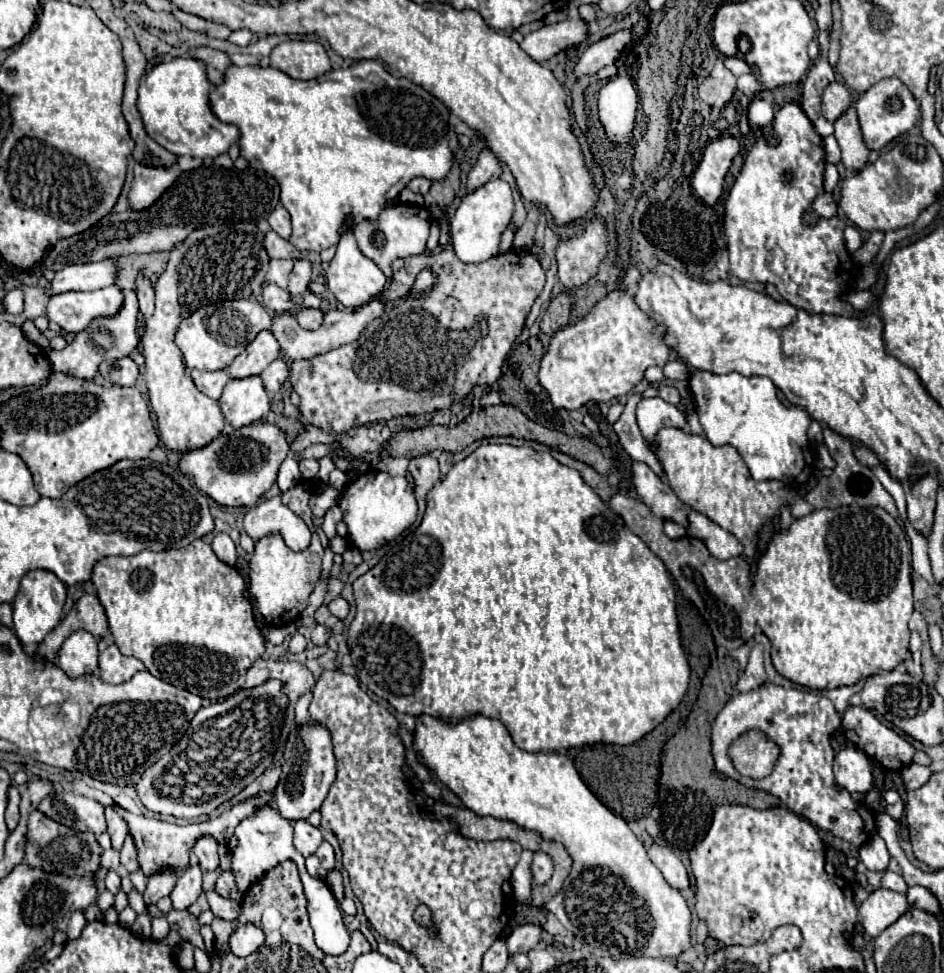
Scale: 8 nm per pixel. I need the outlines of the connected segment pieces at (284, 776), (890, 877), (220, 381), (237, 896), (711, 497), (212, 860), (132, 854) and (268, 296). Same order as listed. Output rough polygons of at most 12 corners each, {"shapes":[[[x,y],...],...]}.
{"shapes":[[[322,724],[286,744],[276,808],[286,820],[318,810],[336,778]],[[886,870],[882,888],[906,894],[908,886],[900,874]],[[192,370],[200,392],[218,400],[228,382],[224,370]],[[230,870],[222,872],[216,892],[224,898],[242,900]],[[678,428],[654,452],[676,496],[756,552],[796,500],[736,448]],[[200,838],[194,854],[202,870],[218,870],[218,842]],[[128,834],[120,862],[128,872],[138,870],[134,838]],[[264,286],[262,302],[274,314],[292,314],[298,304],[288,290]]]}

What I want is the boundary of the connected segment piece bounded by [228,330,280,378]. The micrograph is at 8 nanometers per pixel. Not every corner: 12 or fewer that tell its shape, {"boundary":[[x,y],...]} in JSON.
{"boundary":[[262,330],[228,366],[230,378],[262,374],[280,356],[280,344]]}

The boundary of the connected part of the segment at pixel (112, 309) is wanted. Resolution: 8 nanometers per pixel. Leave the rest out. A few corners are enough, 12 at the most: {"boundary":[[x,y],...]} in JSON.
{"boundary":[[118,286],[64,292],[48,302],[48,318],[78,334],[94,318],[116,316]]}

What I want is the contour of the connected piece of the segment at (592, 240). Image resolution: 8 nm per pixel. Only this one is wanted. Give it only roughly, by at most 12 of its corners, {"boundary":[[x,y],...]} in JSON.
{"boundary":[[602,220],[556,248],[560,282],[588,282],[606,254]]}

